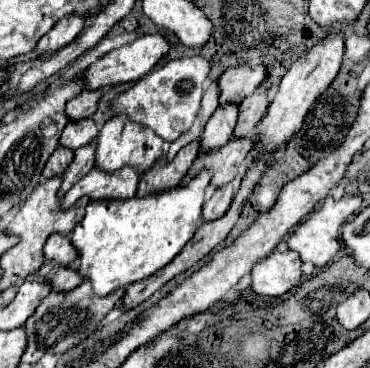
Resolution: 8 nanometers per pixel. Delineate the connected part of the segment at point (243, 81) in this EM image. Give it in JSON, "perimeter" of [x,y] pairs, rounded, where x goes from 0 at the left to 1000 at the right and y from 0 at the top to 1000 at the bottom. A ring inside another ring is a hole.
{"perimeter":[[[614,185],[614,196],[597,201],[592,223],[592,283],[651,283],[668,261],[678,261],[705,223],[716,217],[722,190],[716,185]]]}

